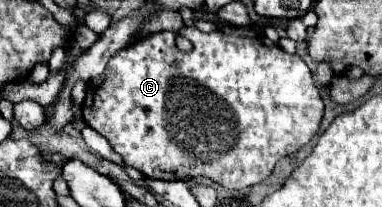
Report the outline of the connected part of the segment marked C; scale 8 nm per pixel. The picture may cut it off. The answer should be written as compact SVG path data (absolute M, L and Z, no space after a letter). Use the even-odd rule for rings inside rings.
M181 27L179 33L161 31L161 33L147 35L147 37L139 39L135 45L117 51L113 55L113 59L109 59L103 75L99 75L87 83L87 95L83 101L83 121L109 141L113 151L123 157L125 165L135 167L149 179L153 177L153 179L173 181L173 179L191 179L191 177L203 175L227 189L245 189L245 187L251 187L251 185L267 179L271 175L275 163L281 157L287 157L287 155L299 151L303 145L307 145L317 135L321 117L323 117L323 101L313 83L313 75L311 75L309 67L303 63L303 59L299 55L285 53L277 43L269 41L265 35L251 35L237 27L221 27L211 33L203 33L197 27ZM177 35L187 37L193 43L193 49L181 51L175 43Z

